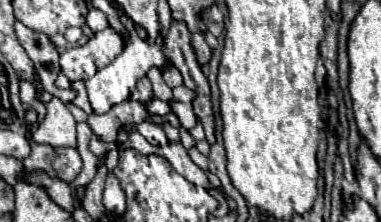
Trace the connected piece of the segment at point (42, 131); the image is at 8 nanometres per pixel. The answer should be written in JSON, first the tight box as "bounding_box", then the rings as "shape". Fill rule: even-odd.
{"bounding_box":[32,98,76,148],"shape":[[[52,98],[46,104],[46,108],[48,108],[48,114],[32,134],[32,140],[54,148],[56,146],[76,148],[76,120],[72,118],[70,110],[58,98]]]}

